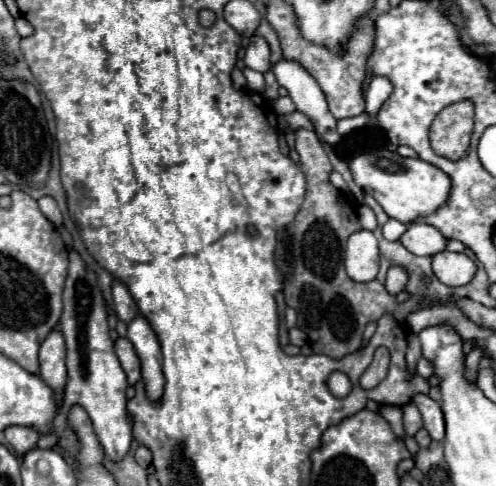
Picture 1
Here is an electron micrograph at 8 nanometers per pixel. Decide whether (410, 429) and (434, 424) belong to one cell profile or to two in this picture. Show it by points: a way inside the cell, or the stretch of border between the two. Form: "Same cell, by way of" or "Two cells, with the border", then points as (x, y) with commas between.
Two cells, with the border (411, 401), (413, 401), (413, 404), (417, 406), (419, 412), (421, 413), (423, 427)

